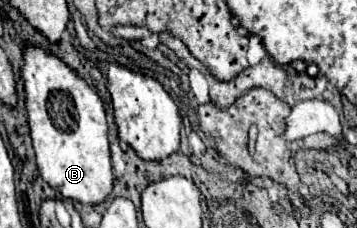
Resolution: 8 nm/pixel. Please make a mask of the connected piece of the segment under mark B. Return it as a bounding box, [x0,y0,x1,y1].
[21,44,113,204]

